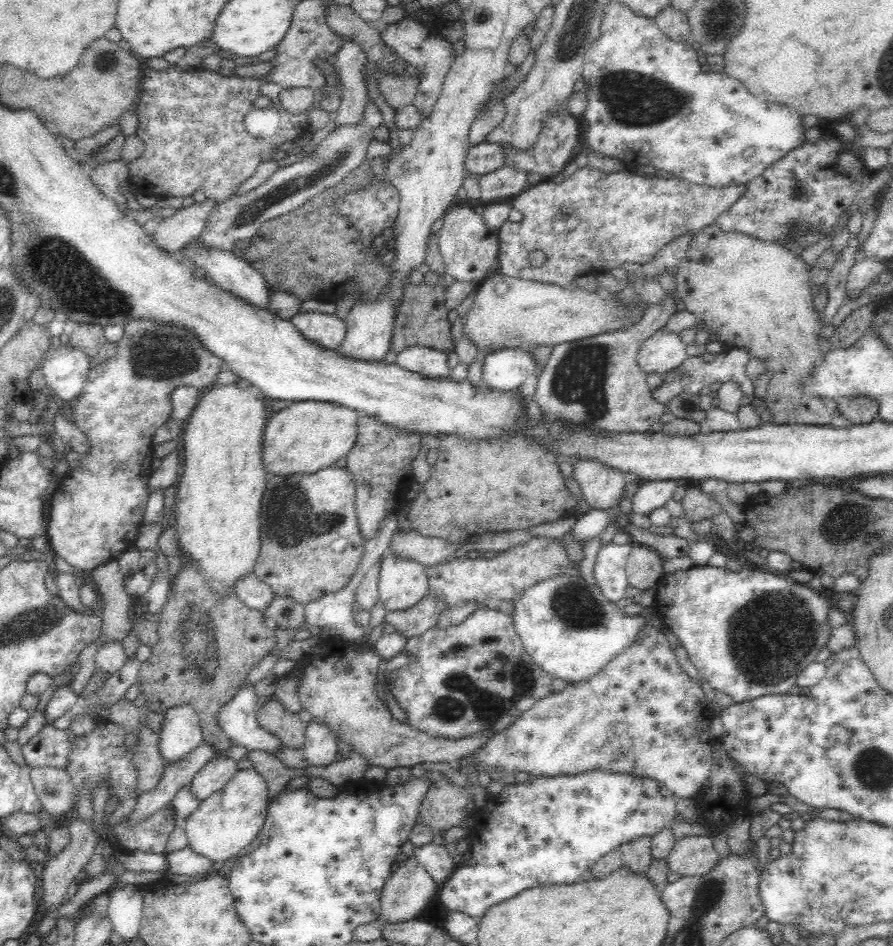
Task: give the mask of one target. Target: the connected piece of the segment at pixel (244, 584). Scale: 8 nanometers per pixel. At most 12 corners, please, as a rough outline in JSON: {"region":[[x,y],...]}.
{"region":[[253,572],[232,590],[248,608],[262,611],[275,594]]}

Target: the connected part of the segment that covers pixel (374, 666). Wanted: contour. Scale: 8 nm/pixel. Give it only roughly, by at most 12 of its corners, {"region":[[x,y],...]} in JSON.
{"region":[[339,635],[298,661],[302,708],[388,770],[456,762],[492,733],[432,737],[374,691],[382,657]]}

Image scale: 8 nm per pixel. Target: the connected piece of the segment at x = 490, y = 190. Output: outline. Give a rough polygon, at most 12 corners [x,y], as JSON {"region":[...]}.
{"region":[[504,165],[480,175],[482,202],[508,201],[529,186]]}

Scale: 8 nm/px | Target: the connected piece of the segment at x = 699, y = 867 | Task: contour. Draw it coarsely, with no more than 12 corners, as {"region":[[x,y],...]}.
{"region":[[708,836],[679,838],[666,858],[681,876],[712,870],[721,856]]}

